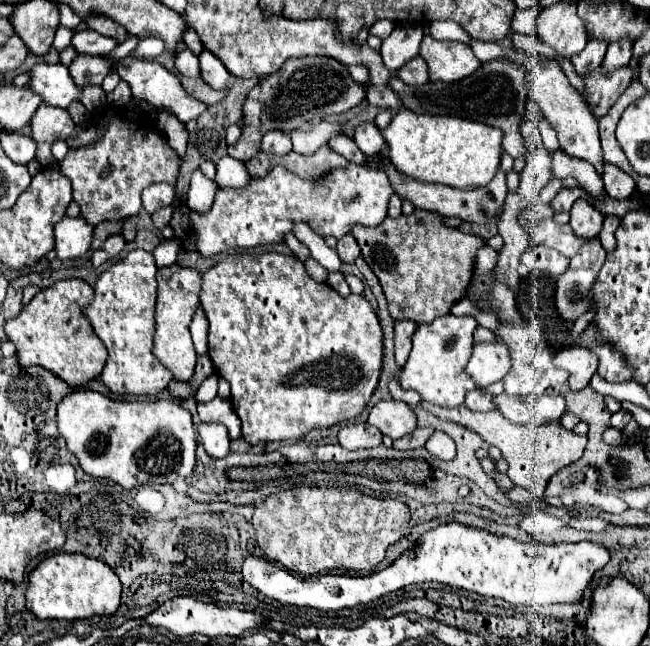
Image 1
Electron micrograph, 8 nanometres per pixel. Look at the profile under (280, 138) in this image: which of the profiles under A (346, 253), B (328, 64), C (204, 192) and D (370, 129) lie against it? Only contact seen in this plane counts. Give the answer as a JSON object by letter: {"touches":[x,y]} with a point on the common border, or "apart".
{"A":"apart","B":{"touches":[270,131]},"C":"apart","D":"apart"}

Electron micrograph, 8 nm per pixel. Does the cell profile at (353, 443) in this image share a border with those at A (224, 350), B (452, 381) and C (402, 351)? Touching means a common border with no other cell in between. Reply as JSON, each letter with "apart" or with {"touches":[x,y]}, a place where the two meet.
{"A":{"touches":[347,422]},"B":"apart","C":"apart"}

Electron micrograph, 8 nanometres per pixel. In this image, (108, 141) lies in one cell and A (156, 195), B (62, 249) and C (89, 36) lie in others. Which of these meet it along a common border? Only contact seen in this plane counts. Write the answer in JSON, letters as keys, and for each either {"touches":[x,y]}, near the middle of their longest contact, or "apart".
{"A":{"touches":[151,185]},"B":{"touches":[86,222]},"C":"apart"}

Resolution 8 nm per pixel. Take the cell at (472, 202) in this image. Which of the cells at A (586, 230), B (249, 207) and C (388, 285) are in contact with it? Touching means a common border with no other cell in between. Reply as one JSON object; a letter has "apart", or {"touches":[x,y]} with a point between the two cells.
{"A":"apart","B":{"touches":[390,179]},"C":{"touches":[430,211]}}

